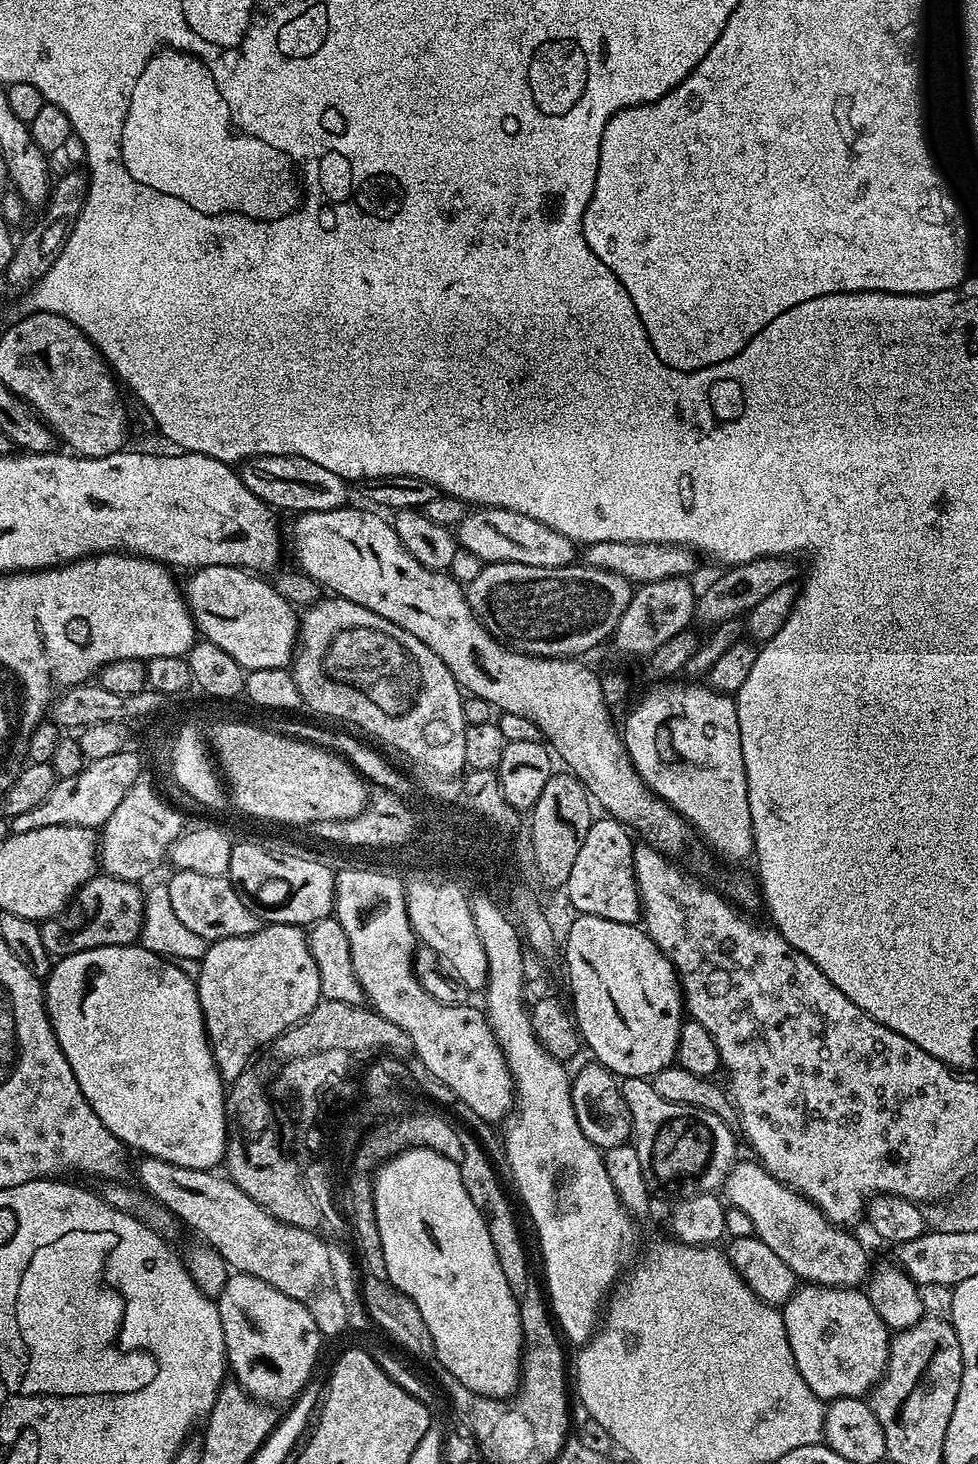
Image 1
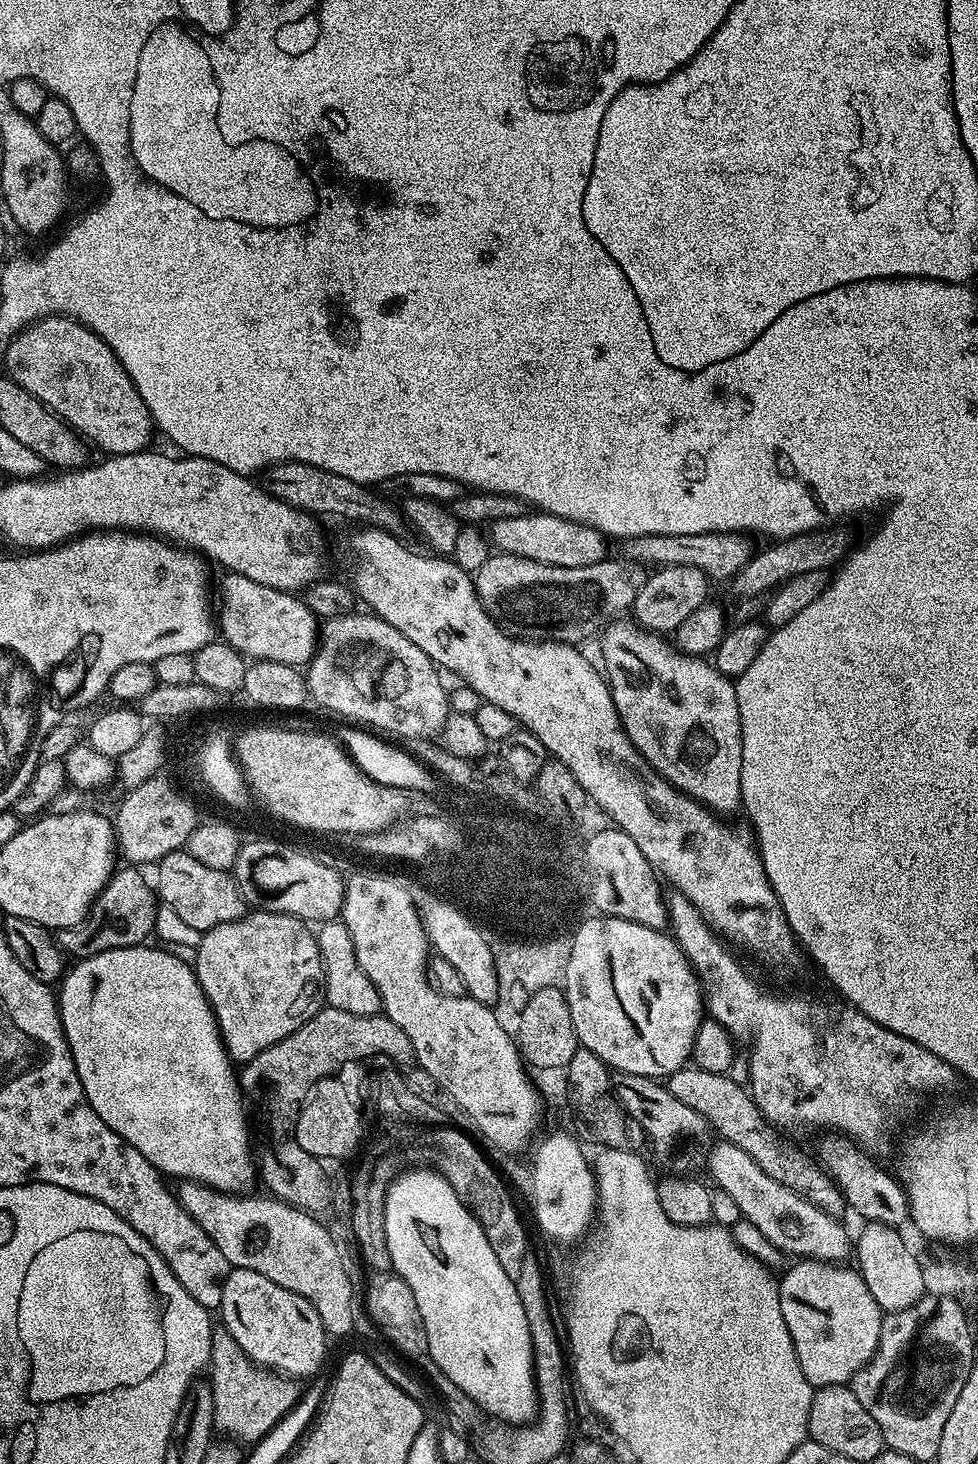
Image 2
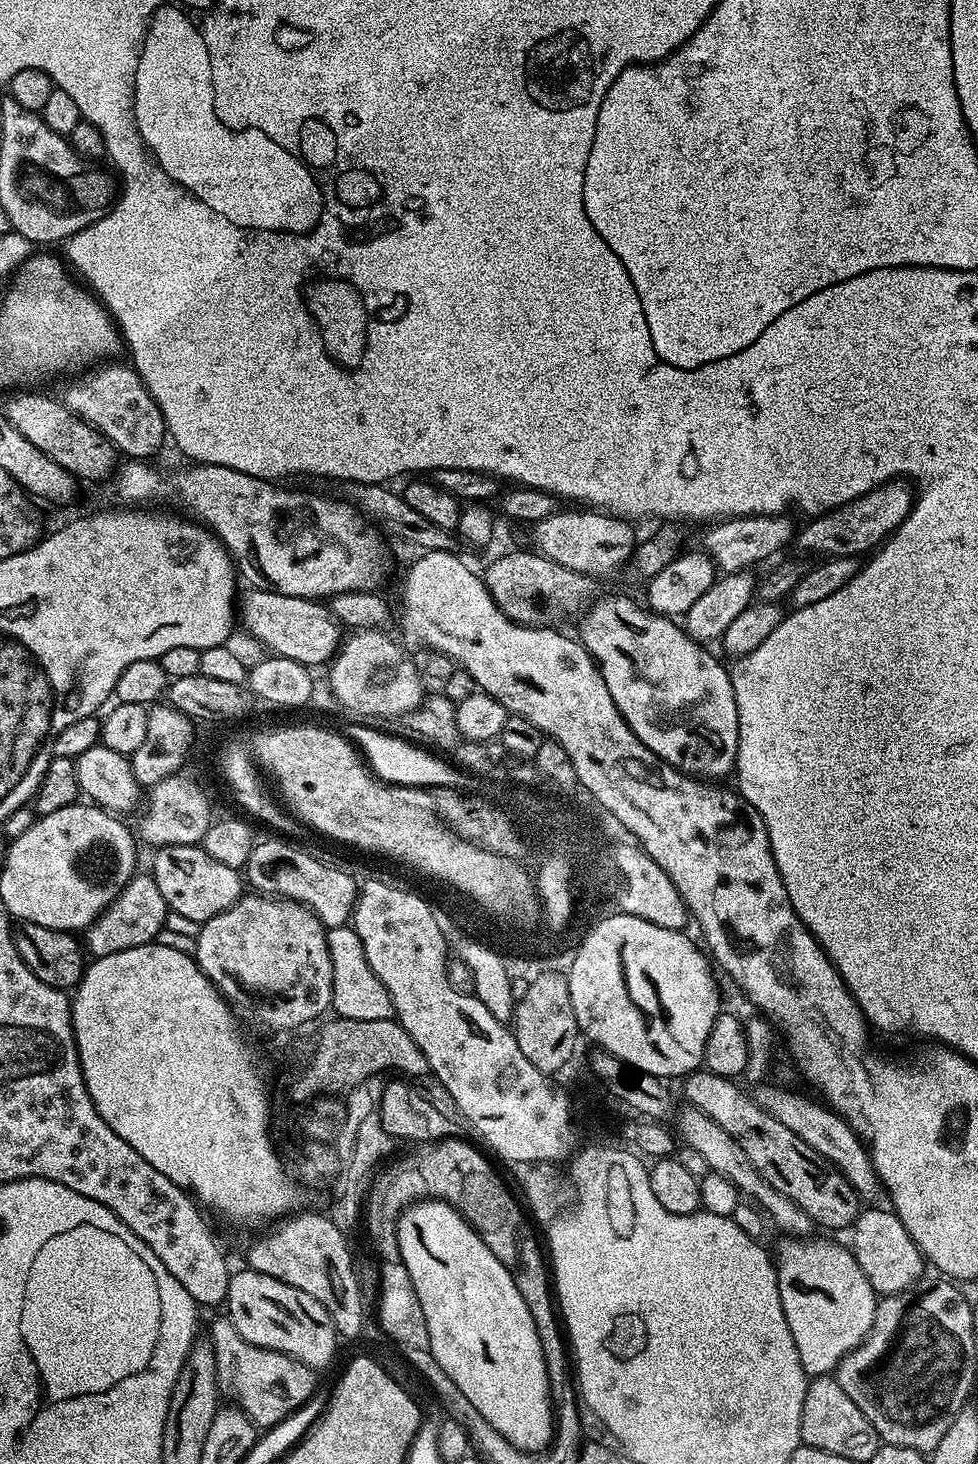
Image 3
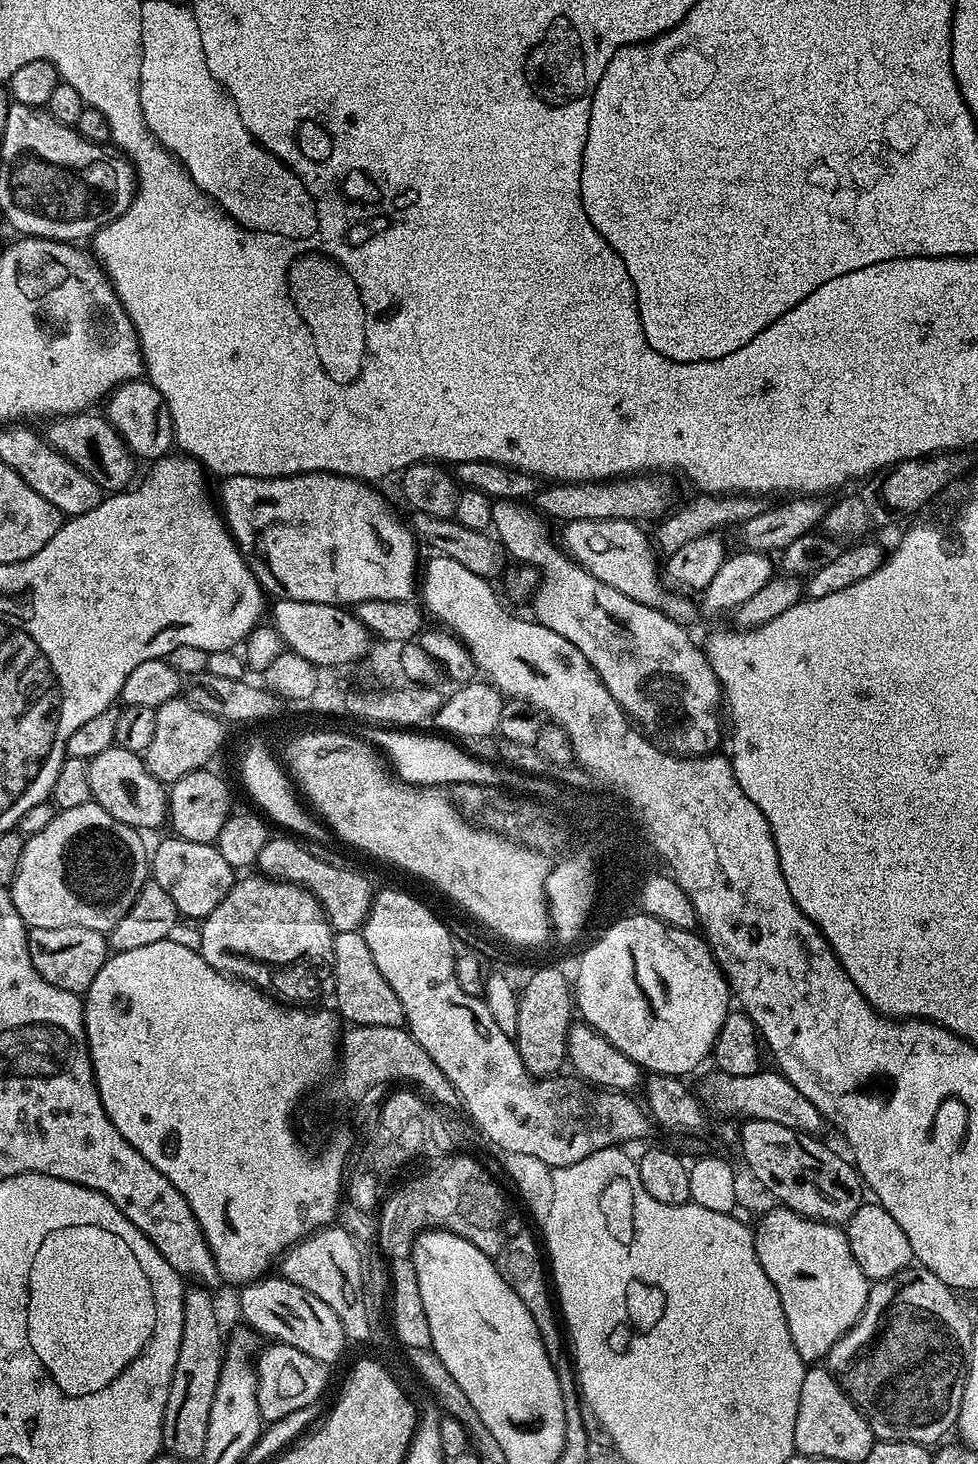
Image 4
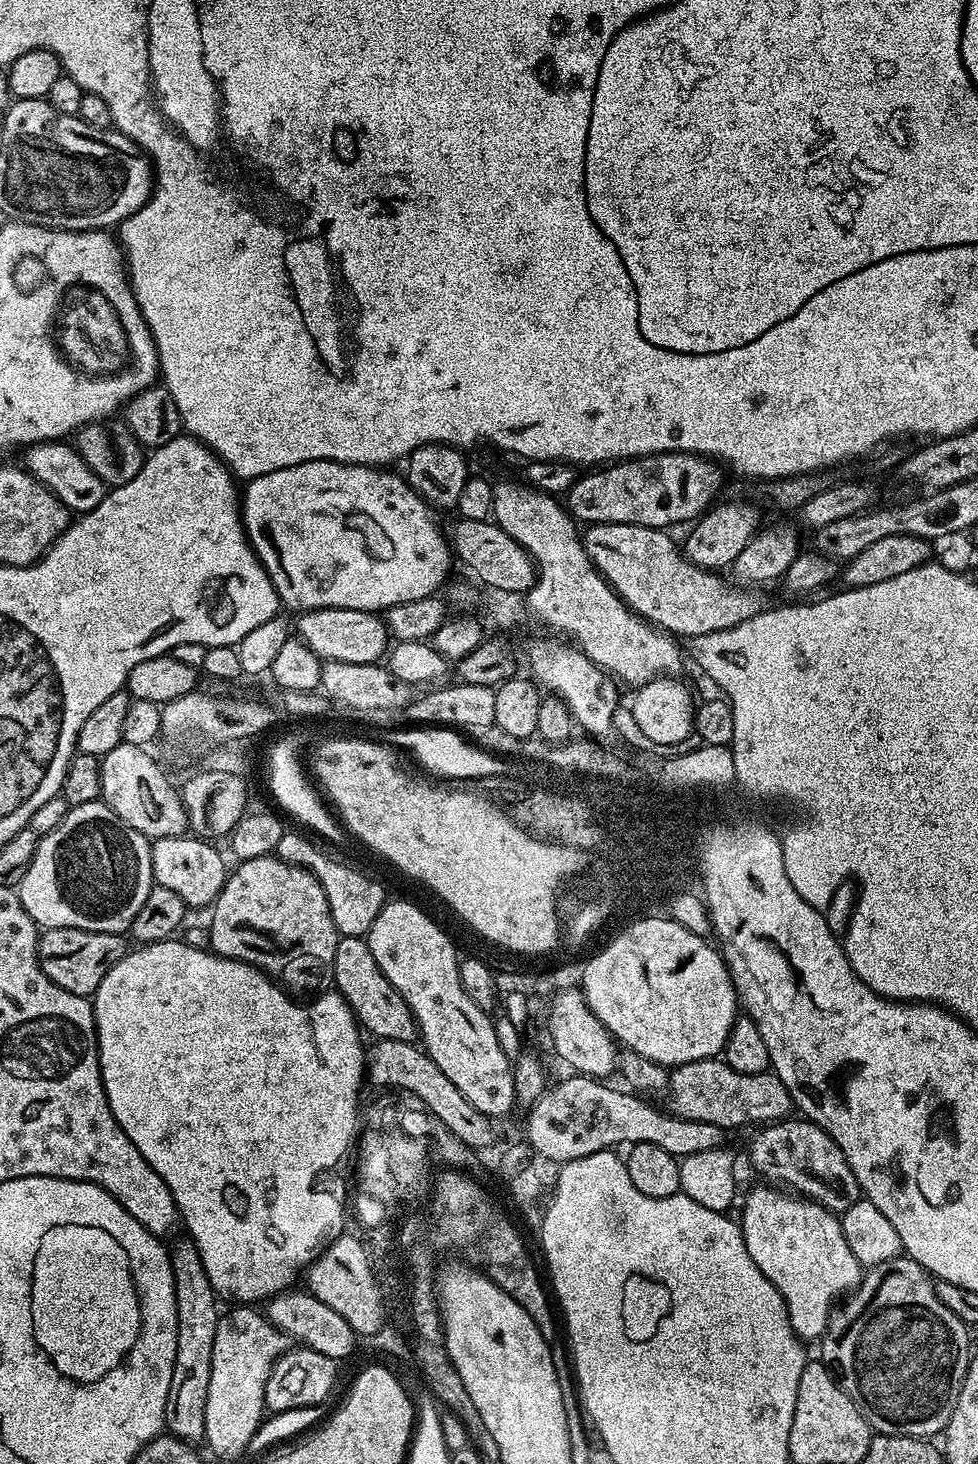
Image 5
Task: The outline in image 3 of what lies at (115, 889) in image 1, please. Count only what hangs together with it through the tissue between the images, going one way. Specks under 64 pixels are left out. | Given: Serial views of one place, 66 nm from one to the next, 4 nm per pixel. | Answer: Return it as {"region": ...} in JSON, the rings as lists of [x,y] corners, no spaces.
{"region":[[[137,874],[120,891],[120,896],[86,930],[86,948],[93,957],[118,954],[122,950],[137,948],[153,943],[159,932],[165,931],[168,916],[168,903],[158,890],[158,882],[150,874]]]}

